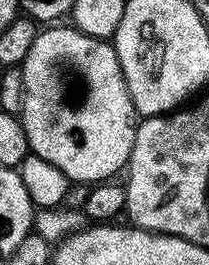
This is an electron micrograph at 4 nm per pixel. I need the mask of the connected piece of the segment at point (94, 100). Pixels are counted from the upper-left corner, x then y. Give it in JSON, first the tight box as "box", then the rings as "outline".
{"box":[19,27,139,183],"outline":[[[45,27],[38,32],[25,60],[19,65],[25,92],[19,116],[32,152],[47,159],[47,163],[55,163],[59,171],[67,174],[70,182],[100,183],[128,166],[139,114],[133,108],[133,100],[112,44],[99,37],[88,37],[75,27],[55,28],[59,27]]]}

